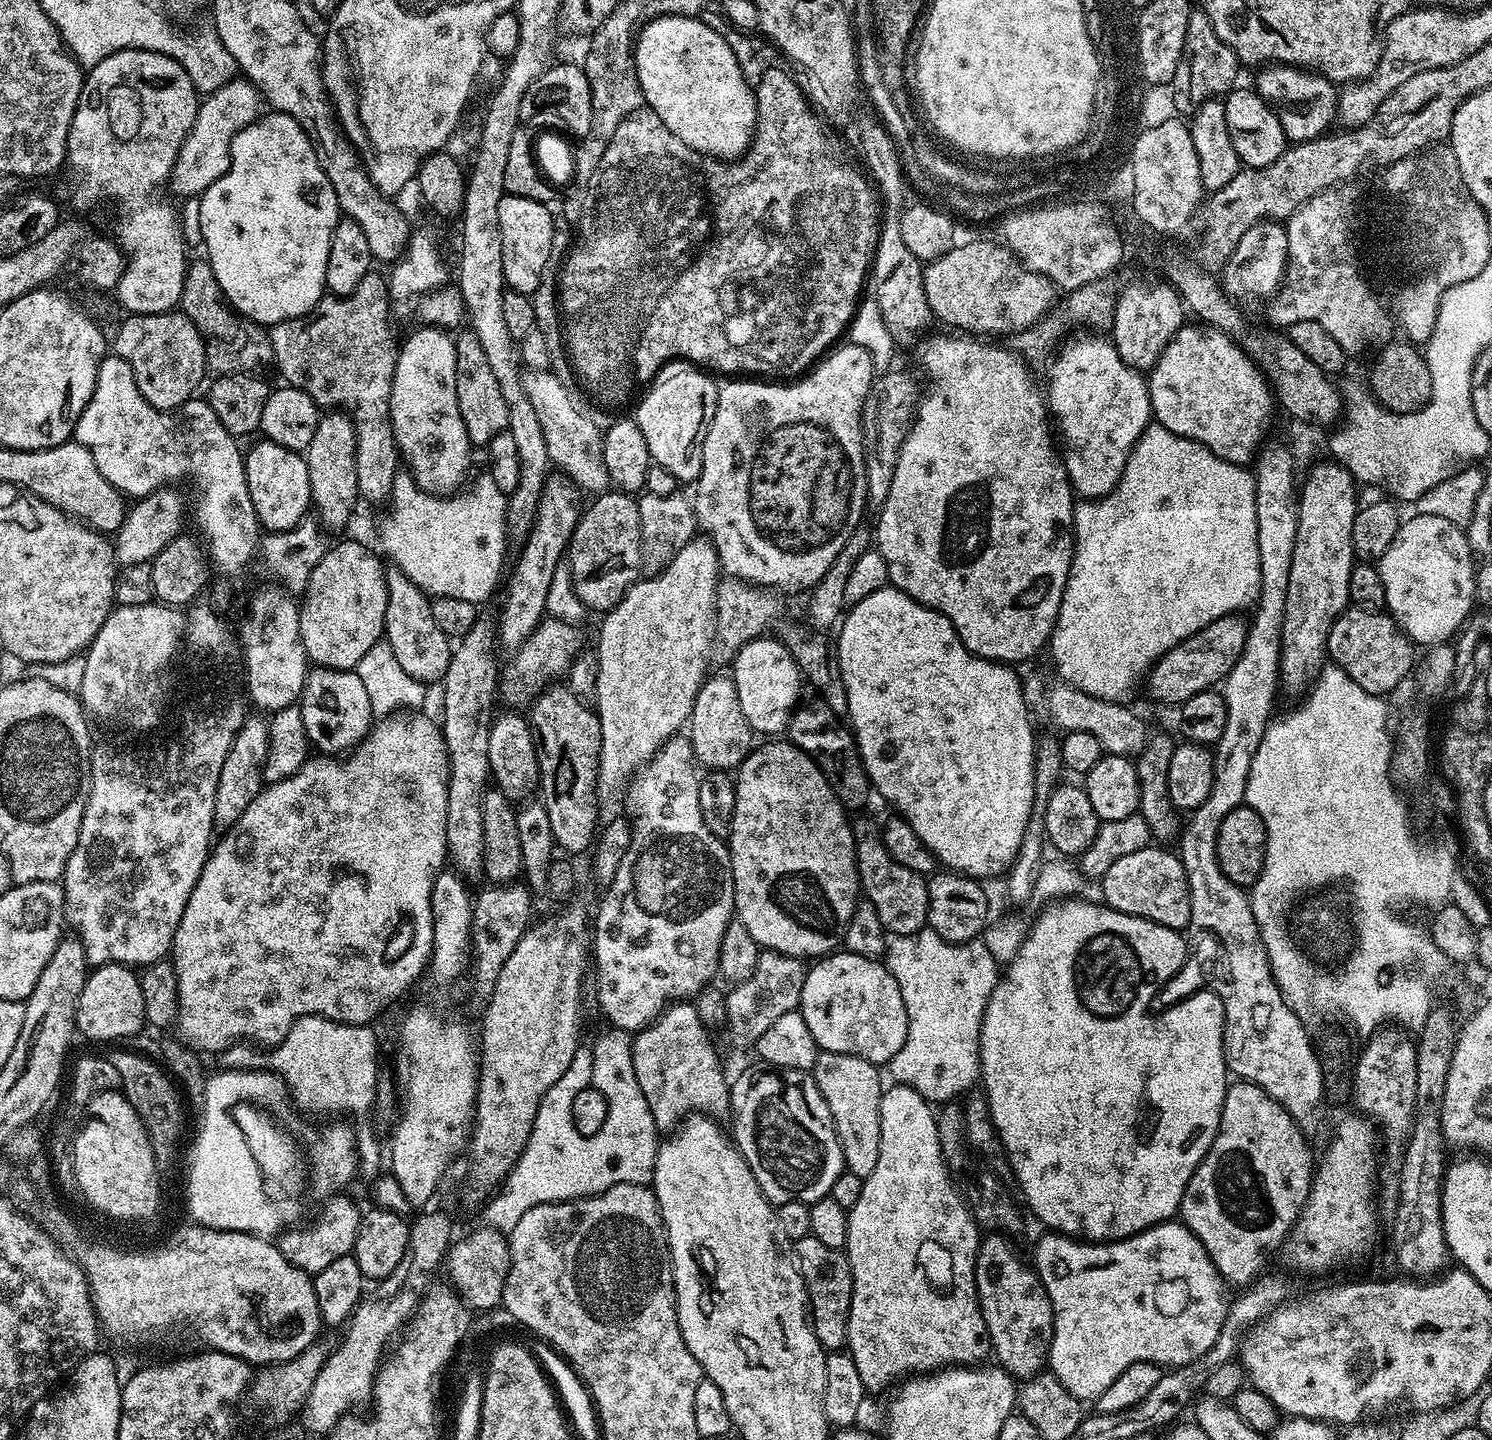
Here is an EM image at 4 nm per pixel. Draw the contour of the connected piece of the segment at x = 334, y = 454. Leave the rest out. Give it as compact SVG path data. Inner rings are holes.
M339 410L321 415L314 430L314 438L310 438L310 446L303 457L308 463L312 495L310 504L314 512L316 508L315 519L321 529L329 533L342 531L351 522L352 511L355 510L356 500L360 496L356 469L356 425L353 417Z

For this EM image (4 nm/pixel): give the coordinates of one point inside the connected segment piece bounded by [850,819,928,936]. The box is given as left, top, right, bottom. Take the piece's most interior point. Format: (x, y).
(900, 896)

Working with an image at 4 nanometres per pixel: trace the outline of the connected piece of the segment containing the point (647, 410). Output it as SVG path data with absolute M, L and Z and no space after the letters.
M683 358L665 363L663 367L652 389L650 384L643 393L645 396L639 397L640 405L634 419L638 430L642 430L642 438L646 438L646 450L652 455L652 464L670 470L677 482L695 482L702 474L702 454L708 427L714 418L718 384L708 377L711 375L707 371Z

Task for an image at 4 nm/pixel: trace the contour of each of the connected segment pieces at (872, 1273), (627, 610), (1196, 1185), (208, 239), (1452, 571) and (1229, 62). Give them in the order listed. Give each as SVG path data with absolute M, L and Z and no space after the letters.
M892 1086L887 1089L886 1095L880 1103L880 1121L882 1122L882 1138L880 1139L880 1153L878 1154L878 1166L874 1166L874 1174L863 1177L862 1198L849 1211L848 1214L848 1243L846 1255L852 1267L852 1301L850 1302L850 1314L848 1315L848 1342L847 1351L854 1358L854 1366L858 1366L858 1374L862 1374L862 1382L869 1393L880 1392L887 1384L895 1380L903 1381L912 1378L921 1368L921 1373L932 1374L937 1370L944 1370L953 1362L957 1365L979 1365L990 1356L992 1352L992 1340L984 1329L984 1319L978 1311L976 1299L976 1249L978 1247L978 1225L972 1219L967 1207L960 1208L960 1196L952 1192L952 1180L944 1176L946 1161L944 1152L940 1149L936 1135L938 1116L935 1111L928 1112L929 1101L913 1091L912 1088Z
M693 538L686 546L682 546L682 550L678 550L678 554L665 568L649 575L652 576L649 580L644 580L645 578L637 579L625 596L616 603L615 608L611 609L601 619L605 620L600 624L600 648L595 649L598 658L598 682L594 693L594 701L596 700L594 711L600 718L600 770L598 780L603 787L605 784L608 788L616 788L620 783L621 787L625 780L637 769L637 766L642 766L651 760L669 737L679 733L687 725L688 716L694 706L694 698L706 679L706 671L704 672L704 670L710 666L710 651L716 634L716 581L720 571L720 561L716 559L716 549L713 548L711 540Z
M1249 1080L1229 1083L1224 1093L1224 1105L1222 1106L1222 1114L1220 1115L1220 1129L1218 1130L1218 1134L1214 1138L1210 1150L1194 1170L1194 1174L1182 1194L1182 1202L1180 1203L1180 1211L1178 1213L1179 1219L1200 1239L1202 1246L1206 1250L1206 1254L1210 1254L1210 1258L1214 1262L1216 1269L1220 1271L1225 1281L1228 1281L1231 1285L1244 1284L1242 1286L1246 1286L1261 1275L1261 1273L1259 1274L1260 1267L1267 1262L1268 1255L1272 1251L1273 1255L1283 1245L1285 1238L1288 1237L1288 1232L1295 1226L1296 1220L1300 1216L1300 1211L1304 1209L1304 1203L1312 1189L1314 1156L1312 1160L1312 1152L1308 1149L1308 1140L1304 1137L1303 1130L1296 1124L1299 1124L1297 1117L1291 1116L1277 1100L1270 1098L1270 1094L1266 1094L1266 1090L1262 1090L1256 1084L1251 1084Z
M275 110L261 115L248 124L232 140L232 157L230 166L218 182L214 182L199 197L200 203L200 236L204 239L204 248L208 265L214 270L214 278L218 278L218 286L224 291L228 303L236 311L250 317L255 324L271 326L281 324L284 320L293 320L299 316L306 316L316 307L321 298L326 294L324 283L326 282L326 262L330 258L330 238L334 234L334 226L342 219L340 203L334 194L334 186L330 186L330 178L322 170L318 162L318 154L310 142L307 131L294 118Z
M1412 514L1401 523L1378 567L1382 586L1386 586L1387 611L1413 645L1443 644L1461 631L1476 598L1476 568L1472 560L1474 553L1468 545L1467 531L1454 526L1454 522Z
M1192 10L1186 27L1183 56L1170 85L1173 96L1178 98L1179 108L1188 114L1202 107L1207 100L1227 96L1237 87L1236 75L1240 71L1240 59L1236 57L1234 50L1230 50L1230 46L1226 46L1226 42L1222 42L1222 38L1218 38L1218 34L1214 34L1214 26L1207 14Z

